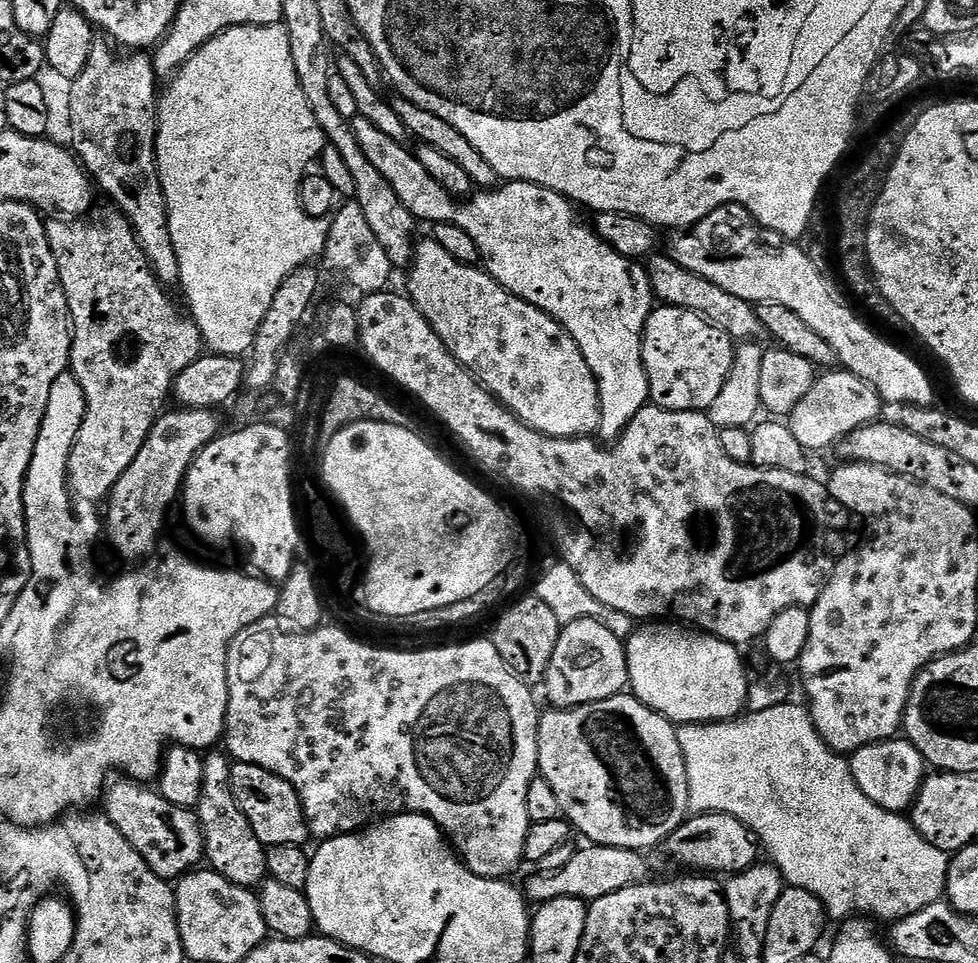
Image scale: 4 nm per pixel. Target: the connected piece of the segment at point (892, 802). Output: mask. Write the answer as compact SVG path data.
M893 738L866 746L851 753L850 763L854 782L858 782L862 794L887 812L907 813L924 785L926 761L907 738Z

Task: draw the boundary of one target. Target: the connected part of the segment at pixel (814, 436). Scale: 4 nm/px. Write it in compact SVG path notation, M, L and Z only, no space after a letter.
M828 370L812 383L806 398L798 402L786 423L790 430L794 430L794 438L802 442L804 451L815 454L823 448L835 449L851 432L877 423L881 416L882 401L870 382L847 370Z

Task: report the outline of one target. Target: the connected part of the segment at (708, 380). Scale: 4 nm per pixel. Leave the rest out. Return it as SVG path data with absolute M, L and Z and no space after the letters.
M653 307L644 327L642 358L650 382L650 400L655 407L675 412L702 412L712 405L714 398L722 394L722 386L732 372L732 360L736 348L732 337L715 328L703 316L685 308Z

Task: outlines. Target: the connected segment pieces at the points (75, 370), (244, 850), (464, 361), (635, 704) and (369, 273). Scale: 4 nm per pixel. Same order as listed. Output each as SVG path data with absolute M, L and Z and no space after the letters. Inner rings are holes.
M119 210L111 211L106 213L105 216L98 217L97 220L52 218L52 221L49 219L46 224L50 250L54 254L54 262L58 266L58 274L62 282L62 290L66 294L66 302L68 303L68 314L72 329L70 371L82 386L82 394L86 398L84 421L78 430L78 438L74 442L72 453L68 459L68 491L77 501L103 501L107 497L108 493L112 491L112 487L118 482L120 475L126 470L126 466L130 466L130 462L134 462L134 458L138 458L138 450L142 450L142 446L146 442L157 416L161 415L162 409L165 407L165 405L163 406L164 399L167 396L169 399L173 395L178 374L182 374L182 370L186 370L186 366L190 366L190 362L194 362L202 354L202 341L198 326L183 307L180 307L180 309L172 305L172 300L168 297L169 289L161 284L159 278L152 273L152 267L148 265L146 254L142 250L142 246L136 241L136 236L132 232L128 219Z
M209 753L203 764L202 798L196 807L197 820L204 831L204 853L209 867L240 888L259 887L267 877L267 847L261 842L246 814L242 813L232 790L231 761L225 754Z
M435 238L422 240L415 245L412 263L406 272L406 292L426 322L432 324L438 338L442 338L448 353L526 426L547 436L588 438L599 433L600 399L596 379L567 330L553 316L507 292L483 267L450 258Z
M621 694L614 698L606 698L602 702L590 702L589 704L583 704L577 708L552 708L545 711L540 717L540 729L538 730L538 758L540 759L540 767L538 769L539 775L546 781L550 782L550 786L554 786L554 794L558 794L558 802L560 803L560 811L566 817L569 825L573 829L576 828L585 836L585 841L592 844L601 844L602 846L610 846L611 848L630 848L633 850L648 850L644 848L652 848L655 846L663 845L664 841L668 839L668 836L674 831L678 830L678 826L684 823L686 817L689 815L690 809L688 806L688 775L686 774L686 762L684 761L684 755L682 754L682 746L678 746L678 734L676 733L677 725L672 721L666 719L662 714L658 714L654 710L650 710L650 706L646 706L637 696L631 694Z
M355 202L341 203L331 217L331 222L322 257L323 263L328 263L330 271L345 276L360 294L385 291L389 287L388 279L394 275L394 269L390 258L386 258L386 250L382 250L378 238L374 238L370 225L366 223L362 206Z

